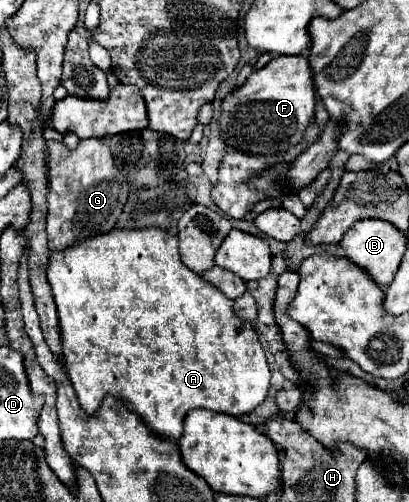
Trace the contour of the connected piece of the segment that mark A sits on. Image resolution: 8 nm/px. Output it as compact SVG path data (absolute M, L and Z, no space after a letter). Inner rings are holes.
M115 228L107 234L93 236L89 240L77 242L69 246L67 250L59 250L51 254L49 266L47 266L47 280L53 288L55 304L57 304L57 316L59 316L59 332L61 332L61 346L63 346L63 362L69 372L71 384L79 396L81 406L85 412L93 414L101 400L107 394L113 394L119 400L131 402L131 410L143 418L143 422L159 436L169 438L169 440L179 440L183 432L183 418L191 408L207 408L213 412L223 412L231 416L239 414L249 414L253 412L267 396L269 390L269 366L265 360L265 352L261 348L261 342L257 338L255 328L251 322L245 322L233 312L233 300L225 298L213 284L205 282L199 274L191 272L179 258L179 240L171 236L167 230L161 228Z

